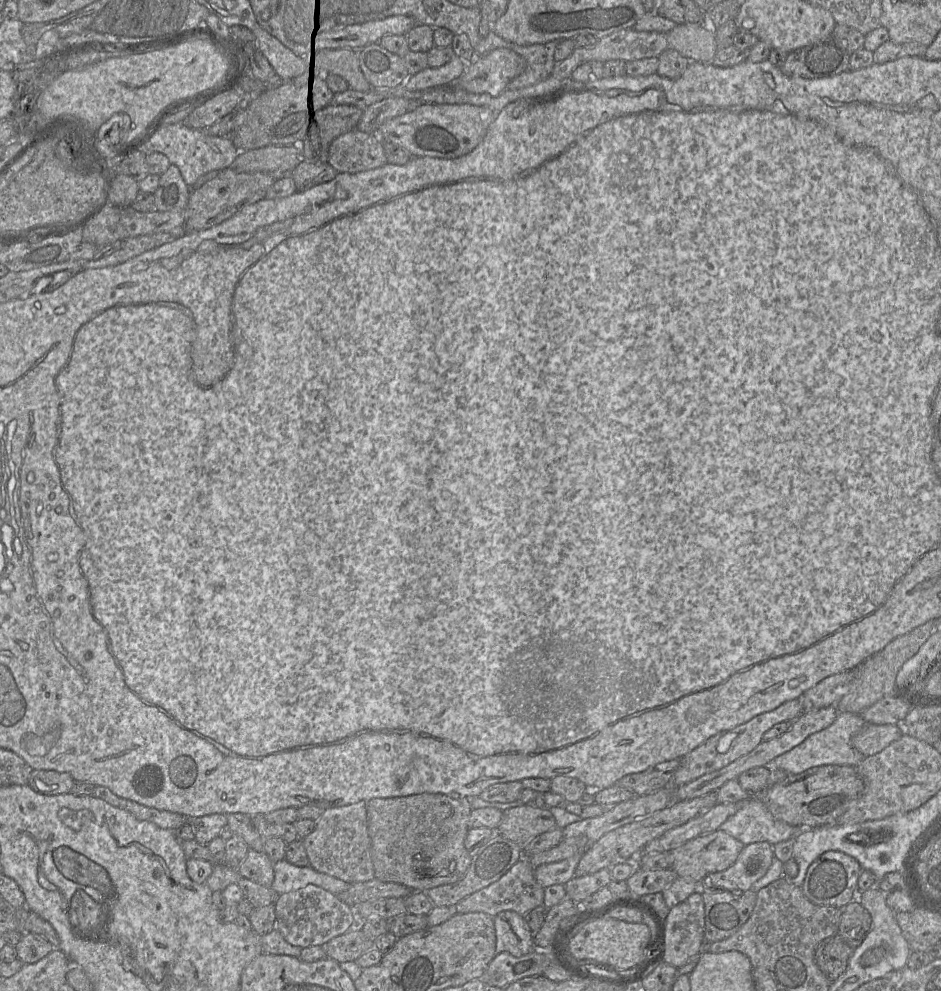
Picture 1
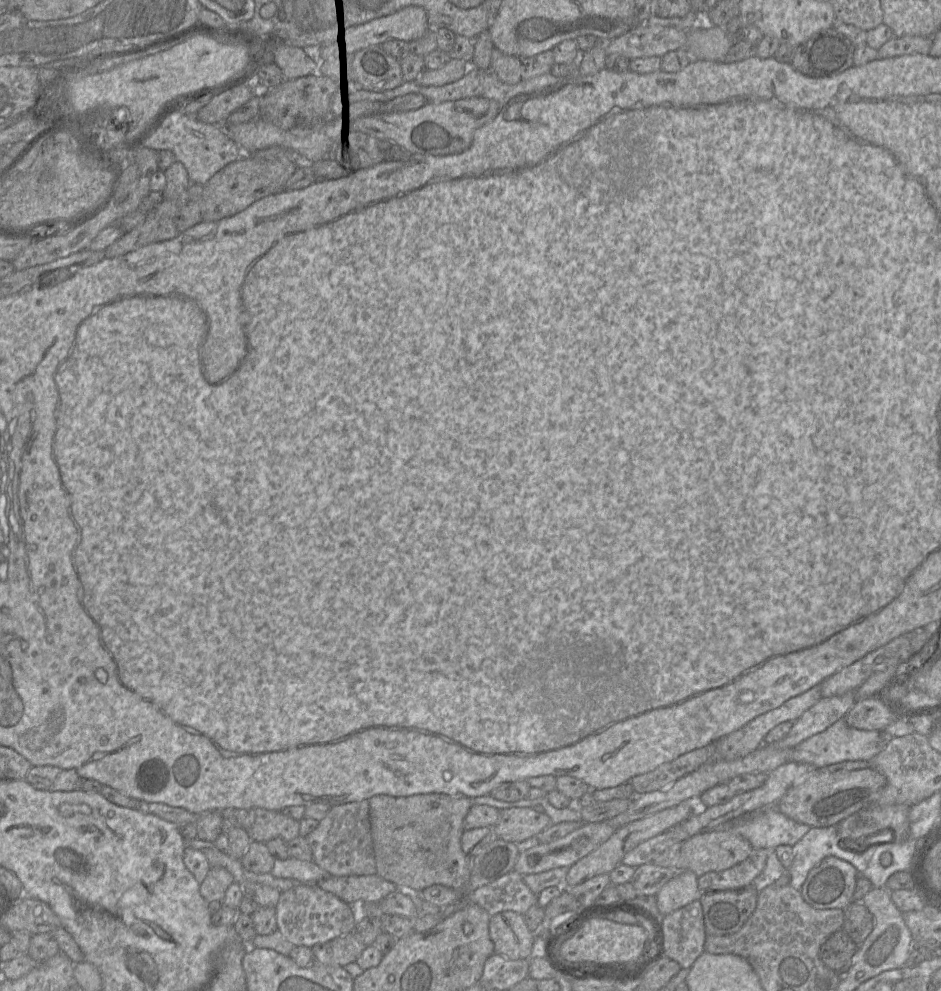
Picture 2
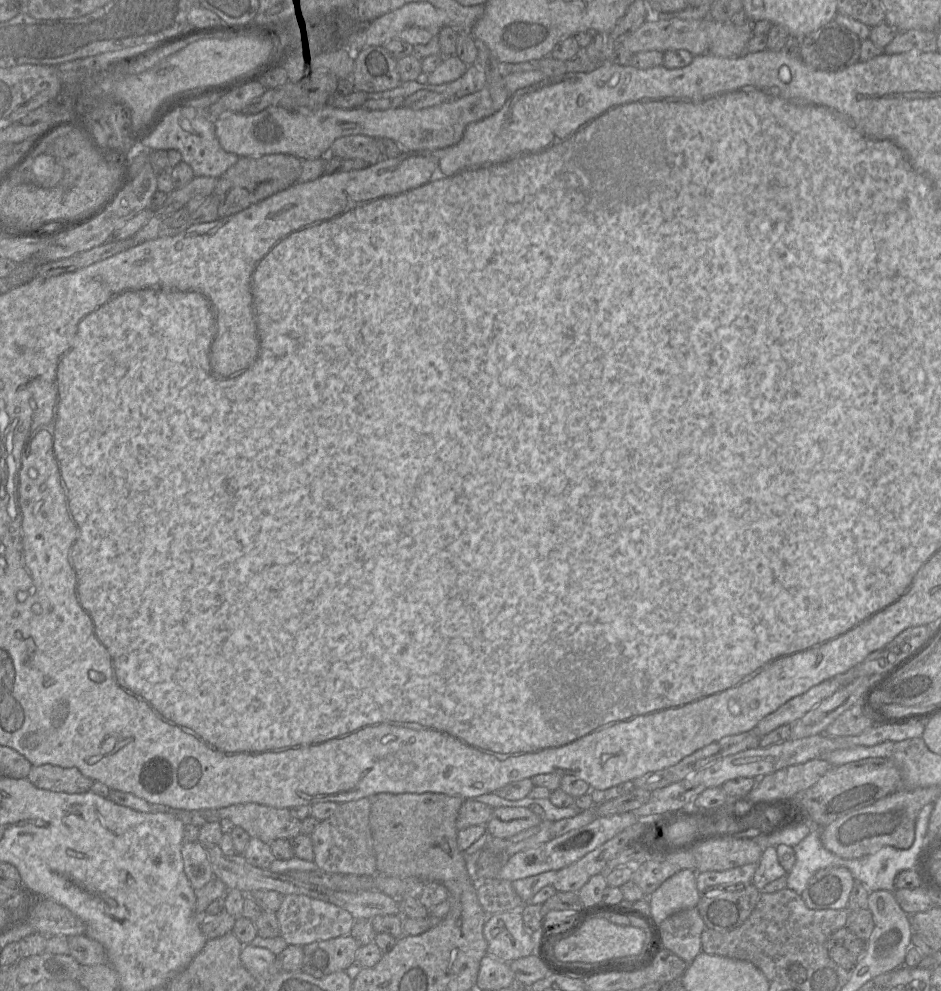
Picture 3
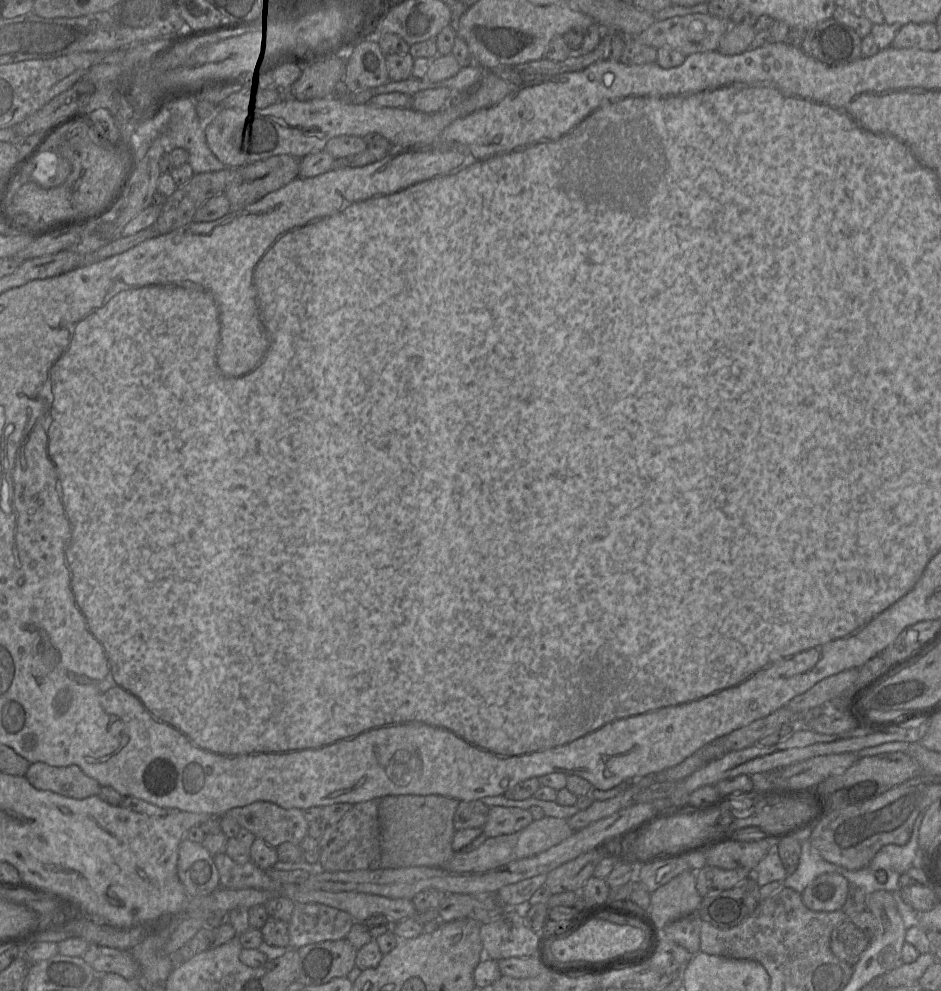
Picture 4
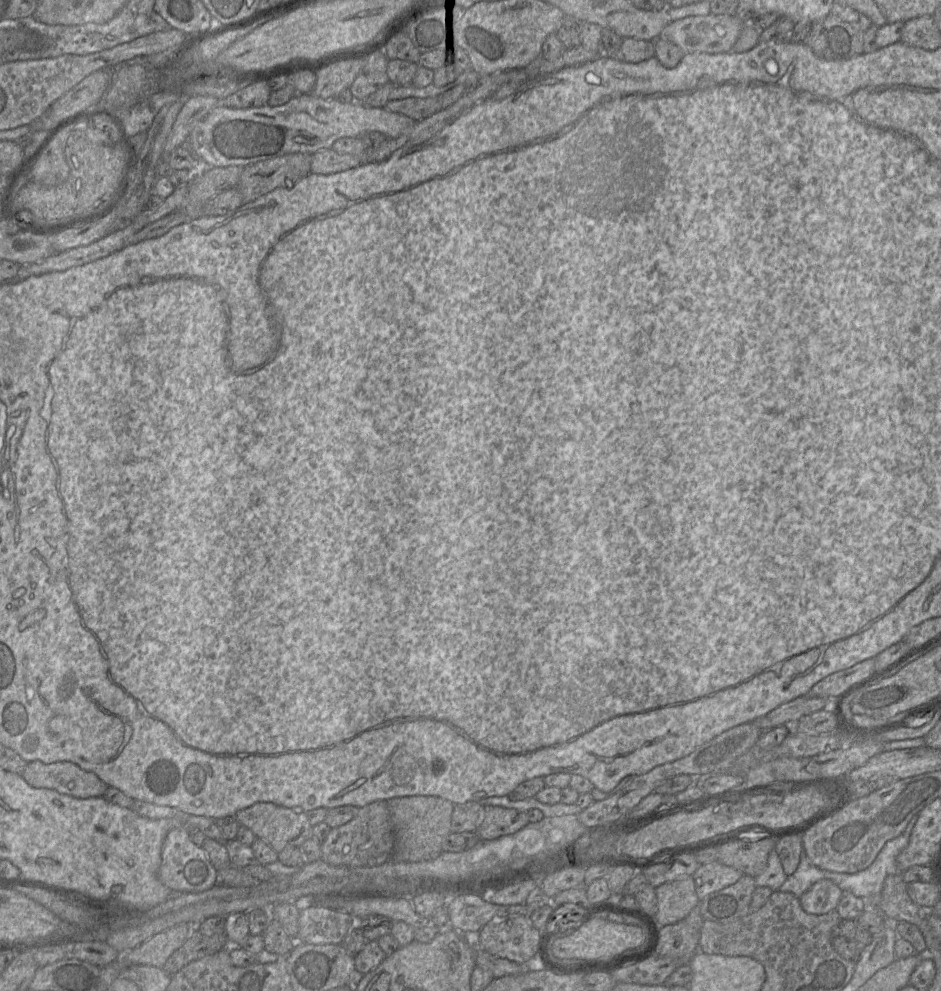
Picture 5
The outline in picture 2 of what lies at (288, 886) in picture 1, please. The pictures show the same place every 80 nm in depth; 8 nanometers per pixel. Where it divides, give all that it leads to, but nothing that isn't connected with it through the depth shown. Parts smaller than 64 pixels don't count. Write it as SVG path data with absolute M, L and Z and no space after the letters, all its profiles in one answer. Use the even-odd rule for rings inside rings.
M293 857L276 859L271 874L277 878L289 878L300 884L316 884L319 880L334 876L320 868L313 860L303 861Z

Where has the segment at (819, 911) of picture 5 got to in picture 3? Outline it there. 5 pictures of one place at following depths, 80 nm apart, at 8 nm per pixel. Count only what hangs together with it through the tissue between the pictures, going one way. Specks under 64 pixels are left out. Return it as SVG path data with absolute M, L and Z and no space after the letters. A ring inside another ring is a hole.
M828 867L810 879L801 897L810 909L847 909L855 883L847 868Z

